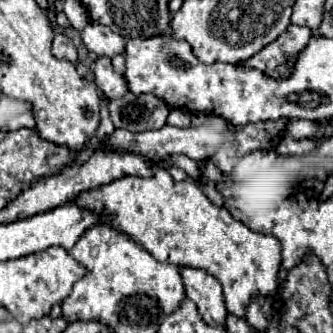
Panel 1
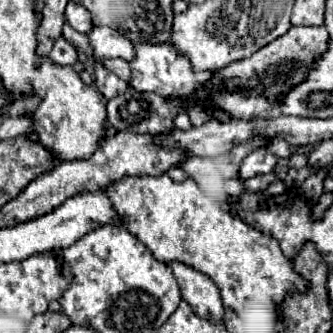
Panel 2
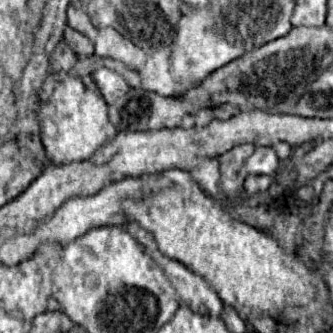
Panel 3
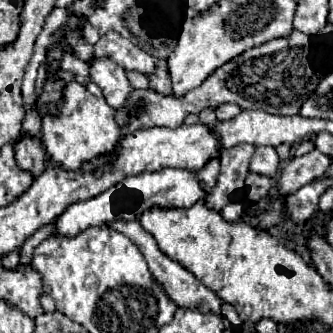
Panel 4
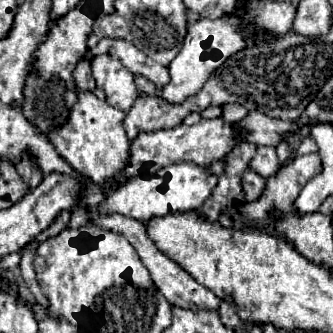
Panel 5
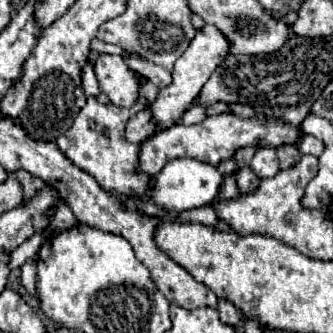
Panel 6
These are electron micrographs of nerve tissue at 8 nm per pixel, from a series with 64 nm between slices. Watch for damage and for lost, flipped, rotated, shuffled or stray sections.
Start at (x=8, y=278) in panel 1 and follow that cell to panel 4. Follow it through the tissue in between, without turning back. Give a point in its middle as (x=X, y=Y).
(x=23, y=286)

